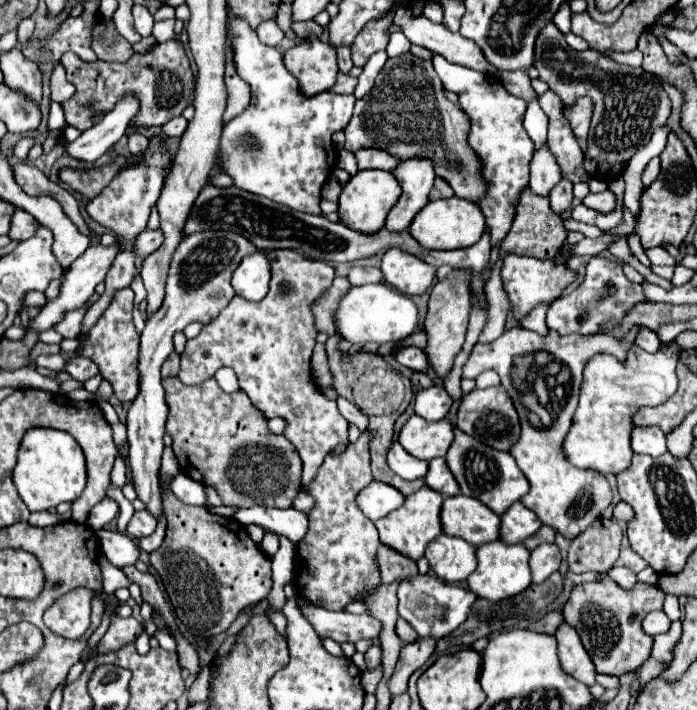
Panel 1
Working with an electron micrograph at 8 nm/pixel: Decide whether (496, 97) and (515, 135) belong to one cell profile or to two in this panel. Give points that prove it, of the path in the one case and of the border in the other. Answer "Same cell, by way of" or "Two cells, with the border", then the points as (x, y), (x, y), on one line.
Same cell, by way of (501, 117)

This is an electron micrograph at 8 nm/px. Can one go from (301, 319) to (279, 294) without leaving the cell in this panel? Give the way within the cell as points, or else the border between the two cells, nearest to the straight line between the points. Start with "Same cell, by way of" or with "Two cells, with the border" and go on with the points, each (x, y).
Same cell, by way of (282, 313)

